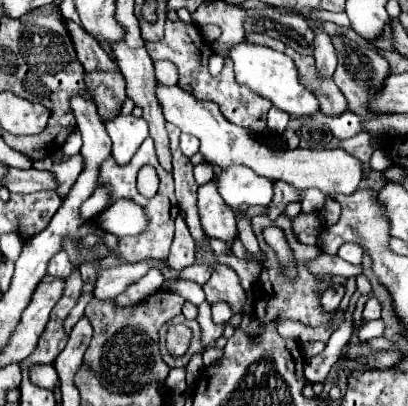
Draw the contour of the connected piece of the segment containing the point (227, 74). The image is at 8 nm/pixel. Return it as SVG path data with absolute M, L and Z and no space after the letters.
M168 20L166 22L166 36L160 42L146 42L146 50L148 50L152 60L164 58L164 60L174 62L178 72L180 72L180 86L184 90L188 90L190 94L194 94L196 98L216 102L220 106L222 116L228 122L232 122L236 126L242 126L242 128L246 128L248 132L254 132L254 134L268 134L270 132L268 126L266 126L266 114L268 114L272 102L236 82L230 58L224 60L222 74L210 76L206 56L212 54L212 50L208 48L208 44L204 44L204 38L202 38L200 28L196 24L184 24L182 20L176 20L176 22Z

